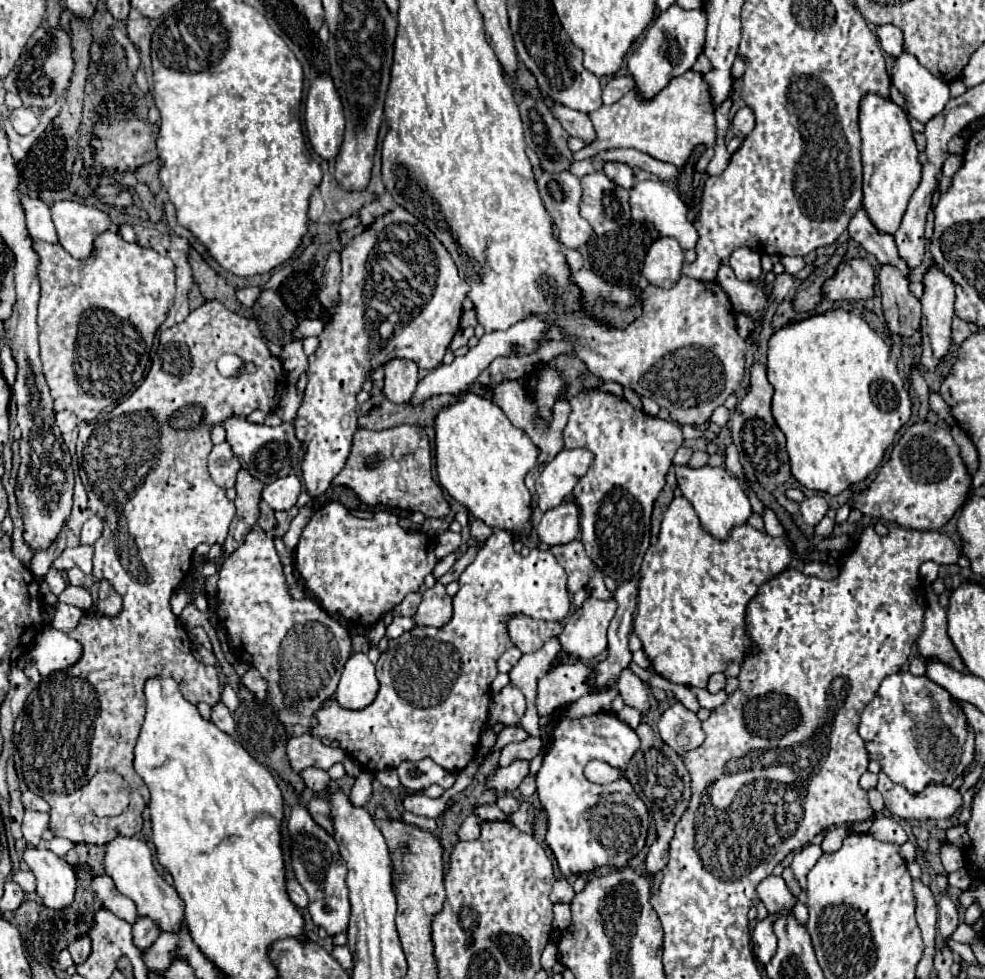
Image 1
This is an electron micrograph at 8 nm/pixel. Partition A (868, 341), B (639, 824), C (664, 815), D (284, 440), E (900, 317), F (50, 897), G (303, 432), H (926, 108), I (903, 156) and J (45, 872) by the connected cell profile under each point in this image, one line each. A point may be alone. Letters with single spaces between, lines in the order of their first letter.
A
B
C
D
E
F J
G
H
I

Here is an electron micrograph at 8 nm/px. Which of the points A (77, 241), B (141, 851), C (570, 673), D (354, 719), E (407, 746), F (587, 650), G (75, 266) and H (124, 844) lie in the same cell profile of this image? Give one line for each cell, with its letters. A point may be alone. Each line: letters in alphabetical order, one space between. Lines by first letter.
A
B H
C
D E
F
G

